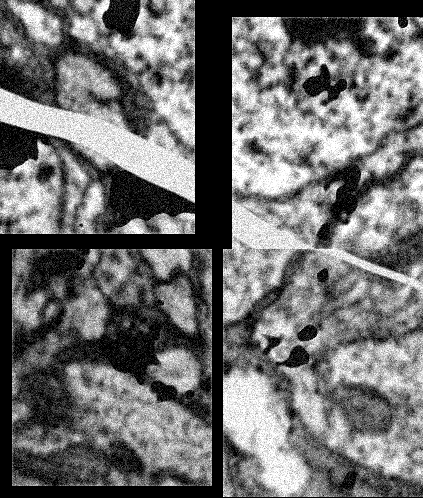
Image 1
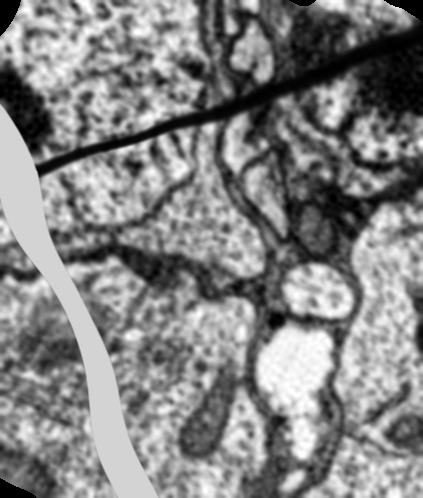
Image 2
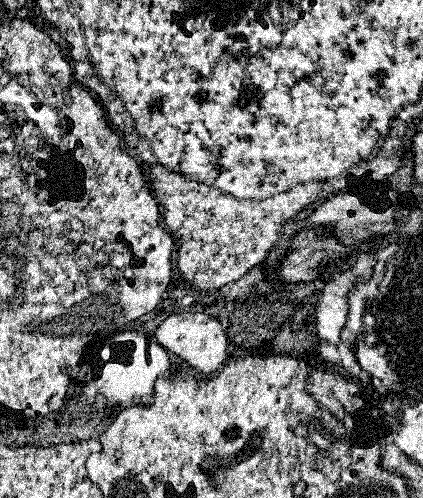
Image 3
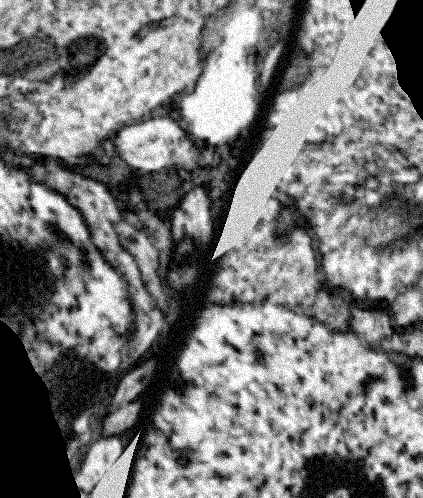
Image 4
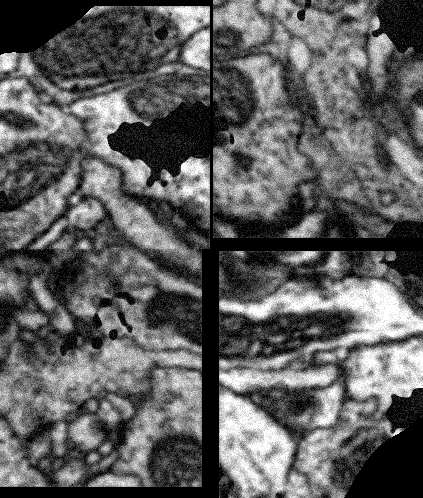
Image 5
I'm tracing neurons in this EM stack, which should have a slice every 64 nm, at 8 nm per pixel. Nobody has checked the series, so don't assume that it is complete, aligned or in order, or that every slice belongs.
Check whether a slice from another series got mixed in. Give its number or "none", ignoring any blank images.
5

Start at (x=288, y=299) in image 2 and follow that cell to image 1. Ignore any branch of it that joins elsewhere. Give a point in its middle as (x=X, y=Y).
(x=178, y=369)

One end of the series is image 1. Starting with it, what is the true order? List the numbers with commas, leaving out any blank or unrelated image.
1, 4, 2, 3

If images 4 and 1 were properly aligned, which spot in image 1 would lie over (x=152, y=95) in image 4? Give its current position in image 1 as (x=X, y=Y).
(x=182, y=416)

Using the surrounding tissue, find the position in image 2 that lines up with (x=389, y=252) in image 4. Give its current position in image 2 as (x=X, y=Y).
(x=61, y=320)

